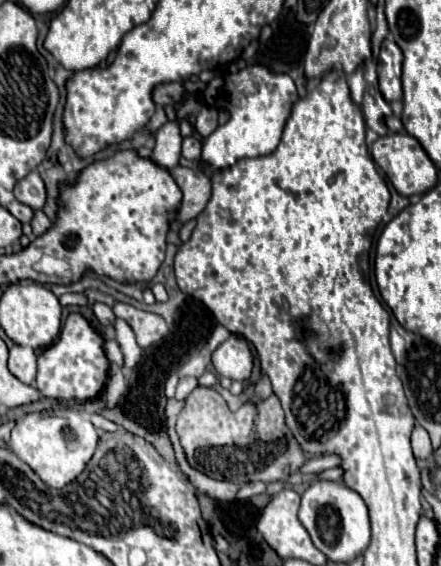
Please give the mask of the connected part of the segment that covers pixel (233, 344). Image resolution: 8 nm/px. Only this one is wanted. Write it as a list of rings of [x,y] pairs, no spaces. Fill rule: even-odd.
[[[231,335],[213,351],[211,363],[219,375],[245,381],[253,369],[253,355],[243,337]]]

